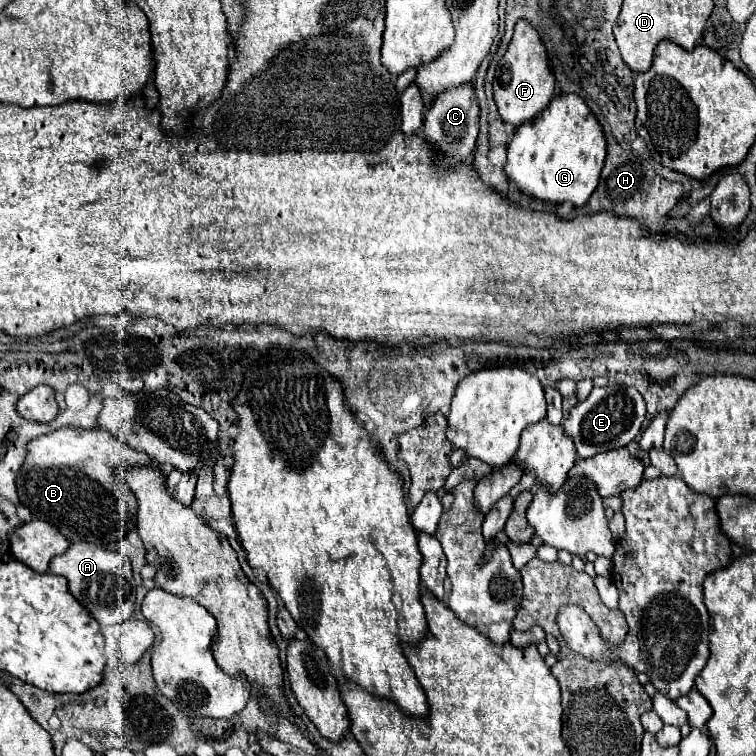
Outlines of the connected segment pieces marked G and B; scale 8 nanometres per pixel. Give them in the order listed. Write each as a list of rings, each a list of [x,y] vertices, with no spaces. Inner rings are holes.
[[[563,94],[553,98],[551,104],[533,122],[527,122],[517,128],[513,140],[507,144],[507,164],[503,170],[509,182],[513,182],[521,192],[541,202],[551,202],[551,204],[571,202],[575,208],[581,208],[587,204],[587,200],[591,198],[591,194],[599,184],[603,156],[605,156],[605,138],[599,122],[595,120],[591,110],[579,96]]]
[[[63,428],[27,446],[27,462],[19,472],[19,498],[35,518],[51,522],[71,542],[85,540],[111,546],[137,528],[137,498],[117,476],[117,468],[155,466],[147,454],[131,450],[107,430]]]

